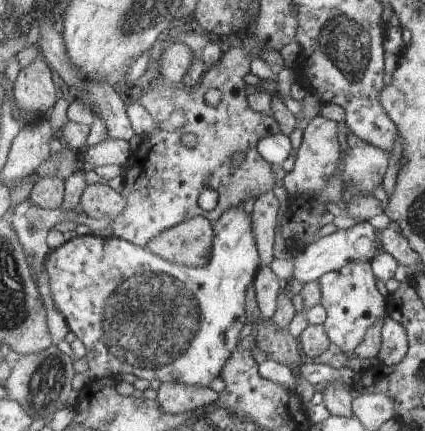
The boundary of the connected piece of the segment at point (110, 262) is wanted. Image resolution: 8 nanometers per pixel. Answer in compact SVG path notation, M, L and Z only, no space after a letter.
M243 206L225 210L221 214L221 217L213 223L213 229L215 232L213 258L203 267L189 267L173 263L153 253L149 248L135 245L134 243L114 236L80 235L64 243L57 249L52 250L47 260L47 271L50 273L55 308L64 316L68 329L73 331L75 336L85 345L85 350L87 351L85 357L89 364L89 370L87 372L92 379L104 378L108 374L118 372L124 378L138 376L138 378L154 378L160 380L161 383L181 382L190 386L207 387L209 381L212 382L214 378L220 377L223 366L240 342L240 332L242 332L242 328L244 328L244 324L247 322L246 290L255 281L257 272L262 267L262 264L257 238L253 230L252 214L246 214Z

